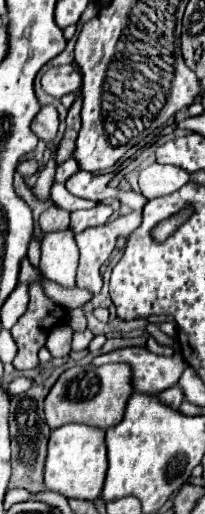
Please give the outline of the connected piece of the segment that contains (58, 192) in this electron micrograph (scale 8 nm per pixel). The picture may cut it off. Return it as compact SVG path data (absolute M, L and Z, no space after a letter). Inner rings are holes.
M54 182L52 188L50 188L50 198L52 202L58 206L58 208L64 208L68 212L74 212L74 210L82 210L82 208L94 208L96 202L92 200L84 200L84 198L76 198L72 196L62 184Z

